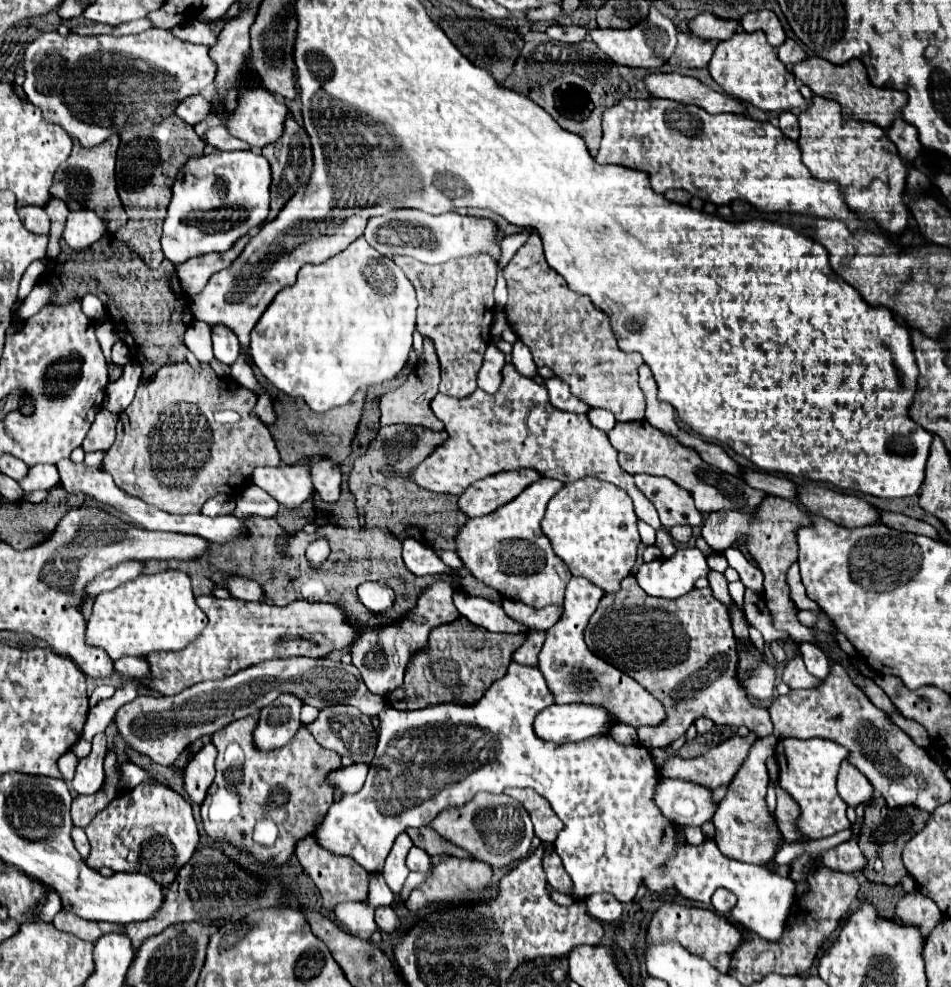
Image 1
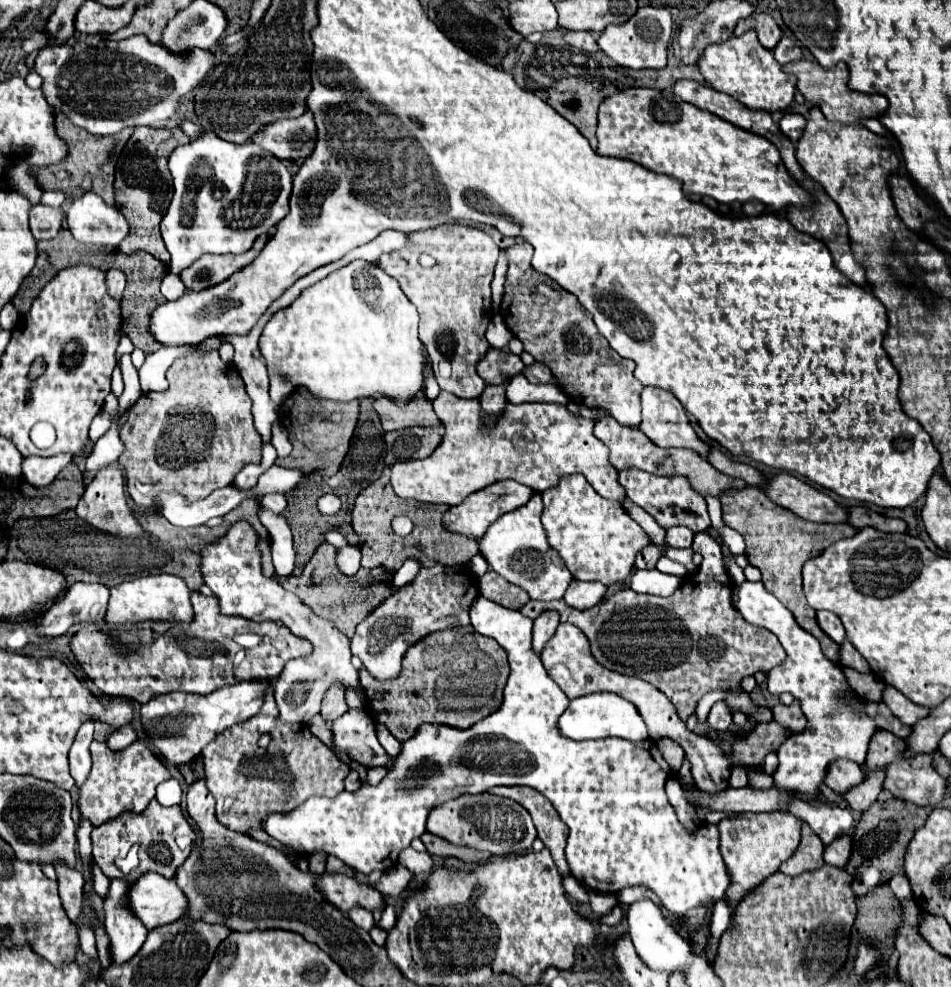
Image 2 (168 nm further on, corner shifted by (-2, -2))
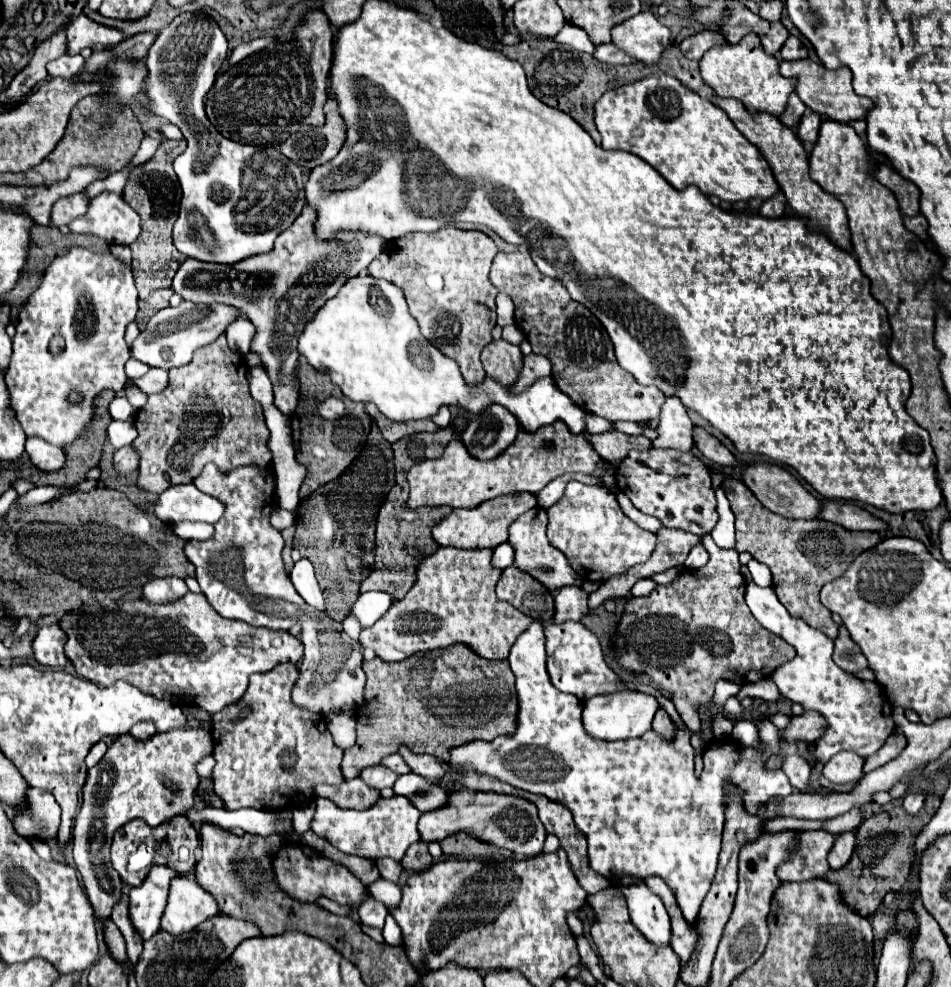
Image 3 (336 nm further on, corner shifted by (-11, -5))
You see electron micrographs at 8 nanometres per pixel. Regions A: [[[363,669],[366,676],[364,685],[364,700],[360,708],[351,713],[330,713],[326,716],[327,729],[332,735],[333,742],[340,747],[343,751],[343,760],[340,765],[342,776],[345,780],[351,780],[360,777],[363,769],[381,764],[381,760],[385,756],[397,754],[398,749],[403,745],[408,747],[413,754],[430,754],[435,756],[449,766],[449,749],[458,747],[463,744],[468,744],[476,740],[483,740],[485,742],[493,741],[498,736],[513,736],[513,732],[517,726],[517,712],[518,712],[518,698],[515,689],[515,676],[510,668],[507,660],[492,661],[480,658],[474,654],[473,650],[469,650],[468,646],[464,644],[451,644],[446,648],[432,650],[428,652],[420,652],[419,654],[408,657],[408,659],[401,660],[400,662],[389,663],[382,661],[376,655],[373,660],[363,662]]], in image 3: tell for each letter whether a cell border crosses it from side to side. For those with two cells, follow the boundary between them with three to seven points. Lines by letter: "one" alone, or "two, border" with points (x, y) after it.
A: two, border (354, 712), (356, 737), (354, 743), (343, 751)

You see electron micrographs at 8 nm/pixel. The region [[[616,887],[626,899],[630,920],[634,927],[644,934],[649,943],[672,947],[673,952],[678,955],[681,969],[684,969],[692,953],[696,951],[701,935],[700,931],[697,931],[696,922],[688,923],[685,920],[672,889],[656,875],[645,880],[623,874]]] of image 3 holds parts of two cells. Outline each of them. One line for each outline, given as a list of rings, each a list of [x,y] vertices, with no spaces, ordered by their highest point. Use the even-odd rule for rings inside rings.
[[[623,874],[616,887],[626,899],[634,927],[644,934],[649,943],[670,945],[670,916],[660,896],[653,893],[645,881]]]
[[[656,875],[646,879],[653,893],[660,896],[664,907],[668,911],[671,922],[671,939],[670,947],[673,952],[678,955],[681,969],[684,969],[685,964],[688,964],[692,953],[696,951],[700,939],[700,931],[697,931],[697,923],[688,923],[685,920],[679,904],[677,904],[676,896],[673,895],[672,889]]]

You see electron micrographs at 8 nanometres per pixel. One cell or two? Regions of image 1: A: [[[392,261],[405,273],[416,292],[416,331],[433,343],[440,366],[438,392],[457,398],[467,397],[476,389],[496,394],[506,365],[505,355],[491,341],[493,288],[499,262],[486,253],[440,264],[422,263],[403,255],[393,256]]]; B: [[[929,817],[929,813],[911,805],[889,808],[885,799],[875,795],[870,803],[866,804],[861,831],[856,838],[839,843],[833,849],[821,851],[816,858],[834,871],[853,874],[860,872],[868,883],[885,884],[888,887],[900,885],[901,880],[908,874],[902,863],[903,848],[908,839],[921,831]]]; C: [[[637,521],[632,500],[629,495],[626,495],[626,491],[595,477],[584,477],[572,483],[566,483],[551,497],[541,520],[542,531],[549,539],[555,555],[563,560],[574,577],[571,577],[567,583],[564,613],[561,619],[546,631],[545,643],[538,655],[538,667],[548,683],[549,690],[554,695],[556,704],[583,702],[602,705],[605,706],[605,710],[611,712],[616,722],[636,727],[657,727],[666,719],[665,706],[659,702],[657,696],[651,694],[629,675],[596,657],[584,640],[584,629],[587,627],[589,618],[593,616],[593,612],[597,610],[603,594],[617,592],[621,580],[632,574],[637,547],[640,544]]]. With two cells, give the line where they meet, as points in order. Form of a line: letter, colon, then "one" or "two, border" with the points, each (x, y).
A: two, border (491, 341), (484, 350), (481, 366), (476, 375), (476, 385), (478, 388)
B: two, border (856, 838), (860, 853), (865, 860), (860, 872)
C: two, border (574, 576), (582, 576), (590, 580), (605, 592)

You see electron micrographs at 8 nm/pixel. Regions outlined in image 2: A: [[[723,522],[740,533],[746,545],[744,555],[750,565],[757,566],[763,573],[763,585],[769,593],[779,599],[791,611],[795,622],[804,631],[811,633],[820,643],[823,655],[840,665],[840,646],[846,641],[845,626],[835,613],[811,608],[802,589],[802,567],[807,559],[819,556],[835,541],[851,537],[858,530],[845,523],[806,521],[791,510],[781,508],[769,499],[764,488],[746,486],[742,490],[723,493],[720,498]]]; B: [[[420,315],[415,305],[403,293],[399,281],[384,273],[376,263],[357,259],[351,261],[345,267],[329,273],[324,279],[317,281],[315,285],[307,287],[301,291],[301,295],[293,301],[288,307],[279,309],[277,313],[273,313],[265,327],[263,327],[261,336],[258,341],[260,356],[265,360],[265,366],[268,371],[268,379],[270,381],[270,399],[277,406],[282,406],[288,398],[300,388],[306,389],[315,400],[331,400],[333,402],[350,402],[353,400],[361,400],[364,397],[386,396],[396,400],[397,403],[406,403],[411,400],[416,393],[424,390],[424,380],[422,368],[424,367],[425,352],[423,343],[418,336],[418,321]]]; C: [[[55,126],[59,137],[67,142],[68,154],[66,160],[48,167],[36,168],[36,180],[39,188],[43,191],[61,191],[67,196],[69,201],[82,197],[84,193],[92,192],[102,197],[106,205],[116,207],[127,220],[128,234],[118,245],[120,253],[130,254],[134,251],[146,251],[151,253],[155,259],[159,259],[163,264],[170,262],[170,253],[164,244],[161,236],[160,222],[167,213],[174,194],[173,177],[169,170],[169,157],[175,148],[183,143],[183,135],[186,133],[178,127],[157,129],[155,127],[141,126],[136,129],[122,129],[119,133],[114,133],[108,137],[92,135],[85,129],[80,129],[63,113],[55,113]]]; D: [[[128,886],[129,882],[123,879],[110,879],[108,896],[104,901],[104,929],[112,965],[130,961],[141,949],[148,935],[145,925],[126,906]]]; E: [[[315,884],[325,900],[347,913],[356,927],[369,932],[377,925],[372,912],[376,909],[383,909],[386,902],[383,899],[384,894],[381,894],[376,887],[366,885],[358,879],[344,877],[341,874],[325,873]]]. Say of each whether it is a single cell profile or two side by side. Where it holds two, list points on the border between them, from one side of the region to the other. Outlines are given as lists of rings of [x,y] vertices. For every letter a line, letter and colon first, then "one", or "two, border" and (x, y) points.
A: two, border (816, 612), (815, 619), (818, 626), (839, 646)
B: one
C: two, border (133, 130), (115, 161), (113, 199), (116, 206)
D: one
E: two, border (372, 911), (360, 906), (352, 906), (346, 912)

